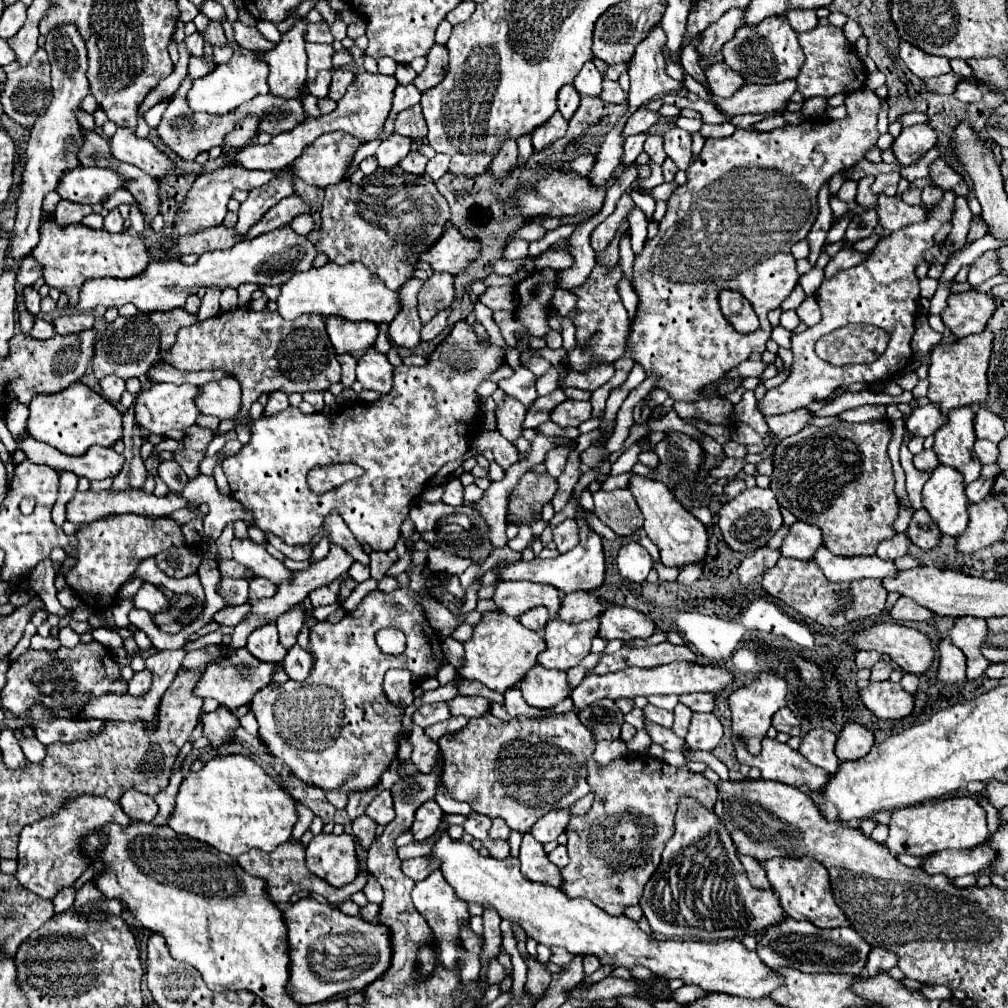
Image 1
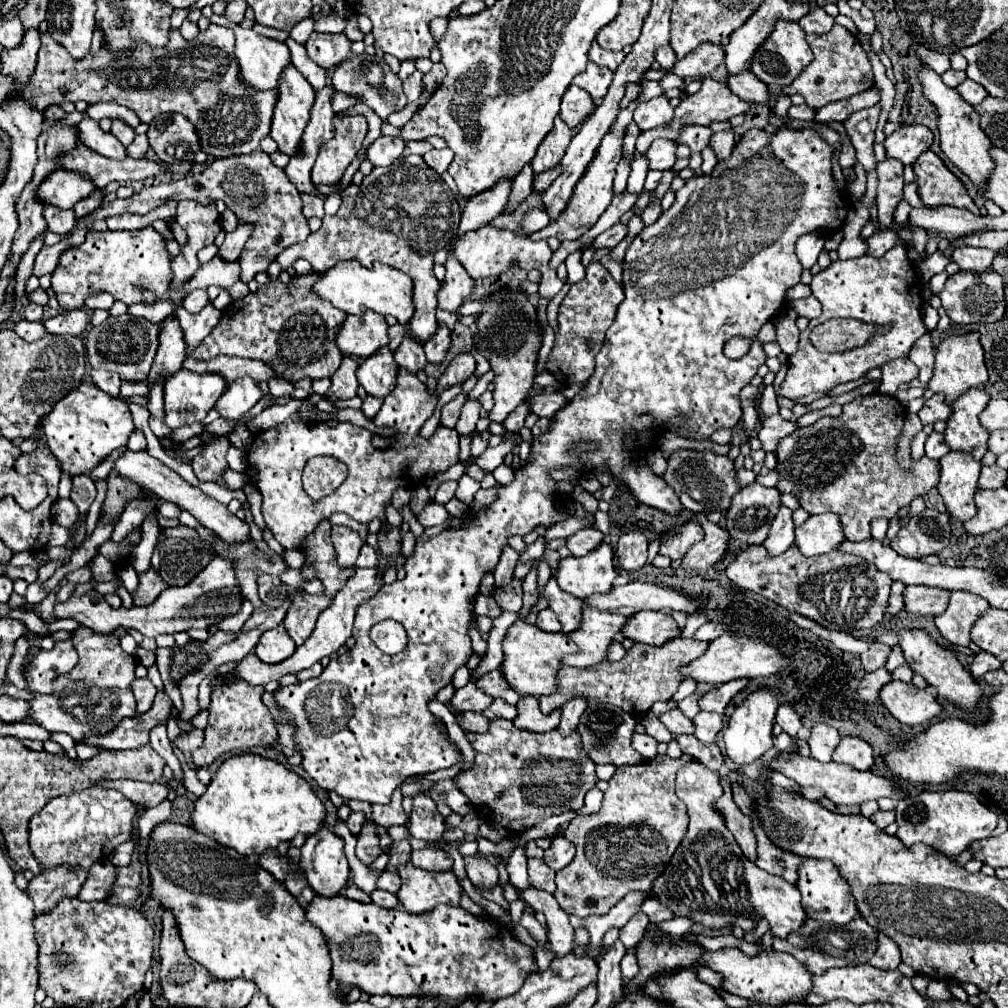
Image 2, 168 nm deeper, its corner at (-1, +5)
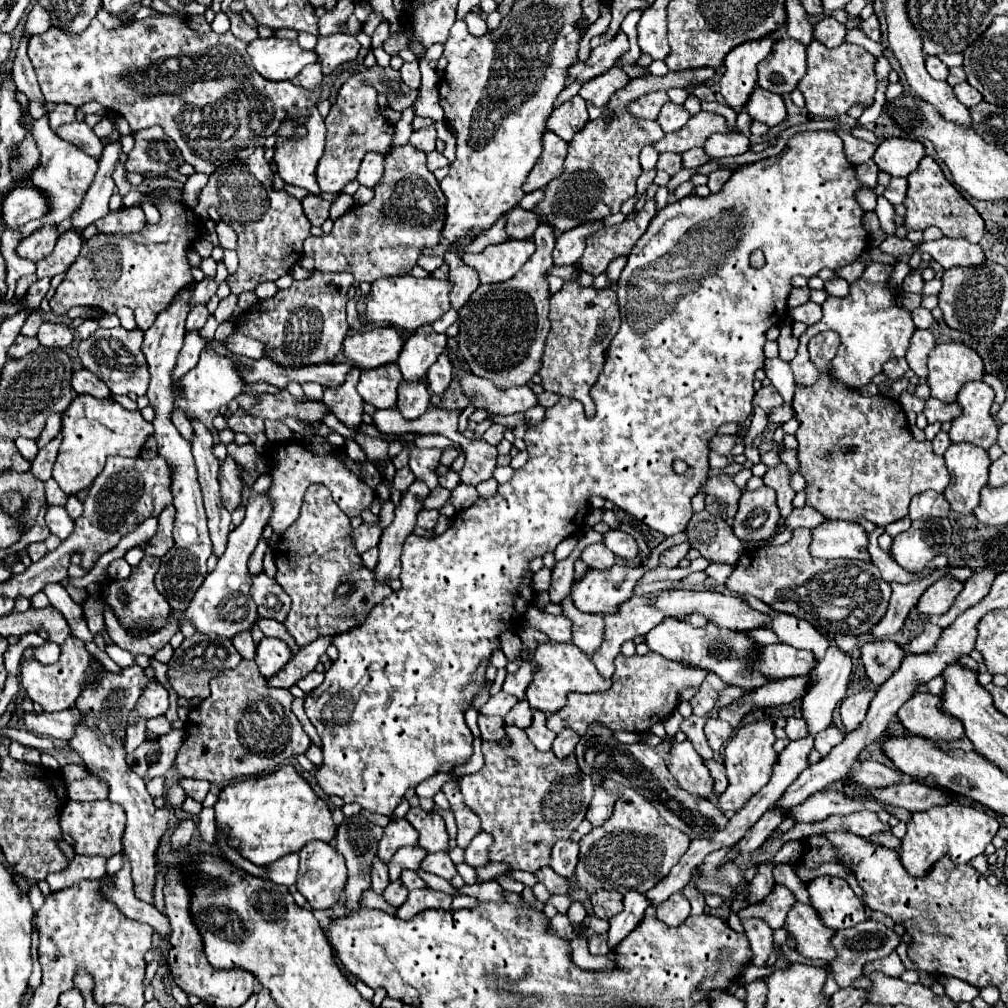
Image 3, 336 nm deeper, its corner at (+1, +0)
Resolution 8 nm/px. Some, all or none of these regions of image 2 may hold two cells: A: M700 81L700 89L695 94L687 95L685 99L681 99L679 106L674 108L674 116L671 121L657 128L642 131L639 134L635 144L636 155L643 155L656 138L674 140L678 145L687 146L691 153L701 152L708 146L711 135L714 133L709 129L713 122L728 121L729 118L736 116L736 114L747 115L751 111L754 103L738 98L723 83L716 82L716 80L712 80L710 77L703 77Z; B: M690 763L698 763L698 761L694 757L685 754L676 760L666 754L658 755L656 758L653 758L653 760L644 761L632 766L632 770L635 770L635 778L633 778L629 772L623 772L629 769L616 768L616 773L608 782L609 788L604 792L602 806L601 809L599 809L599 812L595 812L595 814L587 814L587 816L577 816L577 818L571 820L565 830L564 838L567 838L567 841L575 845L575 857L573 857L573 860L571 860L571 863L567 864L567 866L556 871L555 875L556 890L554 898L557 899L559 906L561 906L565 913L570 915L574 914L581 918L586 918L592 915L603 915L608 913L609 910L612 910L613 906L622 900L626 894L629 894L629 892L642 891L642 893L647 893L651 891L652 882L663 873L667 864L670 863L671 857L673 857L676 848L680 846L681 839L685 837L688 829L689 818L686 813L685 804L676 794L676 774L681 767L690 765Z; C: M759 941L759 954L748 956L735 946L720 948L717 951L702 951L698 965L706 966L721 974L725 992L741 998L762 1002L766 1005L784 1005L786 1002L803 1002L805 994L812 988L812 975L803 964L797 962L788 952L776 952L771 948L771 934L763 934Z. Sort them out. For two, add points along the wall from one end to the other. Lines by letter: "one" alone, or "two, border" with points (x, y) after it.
A: two, border (708, 127), (705, 125), (686, 124), (679, 131), (675, 140)
B: one
C: one

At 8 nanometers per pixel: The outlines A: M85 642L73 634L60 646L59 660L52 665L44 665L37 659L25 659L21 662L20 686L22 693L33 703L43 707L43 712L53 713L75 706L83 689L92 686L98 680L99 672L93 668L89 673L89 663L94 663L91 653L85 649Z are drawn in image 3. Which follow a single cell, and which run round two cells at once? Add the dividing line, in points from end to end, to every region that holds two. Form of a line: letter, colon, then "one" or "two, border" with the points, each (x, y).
A: one

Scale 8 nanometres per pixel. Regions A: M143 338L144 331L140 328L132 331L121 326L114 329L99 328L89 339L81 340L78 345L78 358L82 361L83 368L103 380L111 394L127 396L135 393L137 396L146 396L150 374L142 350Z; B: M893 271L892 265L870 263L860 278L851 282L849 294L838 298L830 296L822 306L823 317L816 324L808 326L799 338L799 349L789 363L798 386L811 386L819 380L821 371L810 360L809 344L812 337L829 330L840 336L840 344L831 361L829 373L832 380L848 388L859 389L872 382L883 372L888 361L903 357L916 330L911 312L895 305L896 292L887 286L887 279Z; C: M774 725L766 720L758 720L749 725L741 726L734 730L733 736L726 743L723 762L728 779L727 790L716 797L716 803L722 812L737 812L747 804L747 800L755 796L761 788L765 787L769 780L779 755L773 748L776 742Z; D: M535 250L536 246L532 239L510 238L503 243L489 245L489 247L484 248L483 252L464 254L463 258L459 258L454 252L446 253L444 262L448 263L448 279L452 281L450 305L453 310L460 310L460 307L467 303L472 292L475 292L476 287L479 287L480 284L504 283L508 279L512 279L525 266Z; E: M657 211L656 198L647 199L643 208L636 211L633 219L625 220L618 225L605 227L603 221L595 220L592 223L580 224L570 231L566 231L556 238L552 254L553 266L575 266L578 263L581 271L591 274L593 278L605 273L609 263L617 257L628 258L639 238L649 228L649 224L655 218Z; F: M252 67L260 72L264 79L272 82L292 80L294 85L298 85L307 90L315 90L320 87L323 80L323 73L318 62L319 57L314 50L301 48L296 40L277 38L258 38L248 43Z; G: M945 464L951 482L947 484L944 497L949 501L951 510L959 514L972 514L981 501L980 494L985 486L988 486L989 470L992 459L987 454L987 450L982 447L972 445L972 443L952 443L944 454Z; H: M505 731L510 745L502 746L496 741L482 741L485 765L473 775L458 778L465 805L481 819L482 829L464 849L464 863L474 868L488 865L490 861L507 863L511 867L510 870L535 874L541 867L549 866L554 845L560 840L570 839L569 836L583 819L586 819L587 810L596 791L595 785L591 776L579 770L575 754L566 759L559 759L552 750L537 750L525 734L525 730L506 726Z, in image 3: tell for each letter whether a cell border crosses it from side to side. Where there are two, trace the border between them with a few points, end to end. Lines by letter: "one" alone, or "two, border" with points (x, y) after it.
A: one
B: one
C: one
D: two, border (462, 258), (478, 275), (480, 283)
E: two, border (604, 226), (592, 231), (584, 239), (585, 246), (578, 262)
F: two, border (317, 62), (307, 64), (291, 79)
G: one
H: two, border (481, 830), (485, 830), (492, 838), (487, 848), (487, 855), (490, 860)

